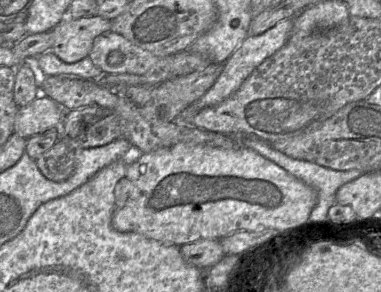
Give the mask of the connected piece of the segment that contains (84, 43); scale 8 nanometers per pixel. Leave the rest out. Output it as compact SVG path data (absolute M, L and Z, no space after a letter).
M100 16L66 17L51 32L53 45L51 52L63 62L75 63L89 56L94 39L111 31L111 20Z

